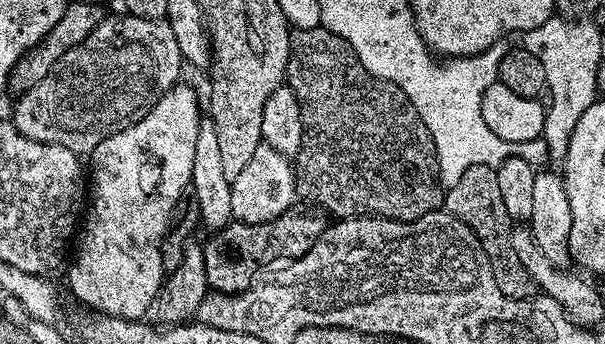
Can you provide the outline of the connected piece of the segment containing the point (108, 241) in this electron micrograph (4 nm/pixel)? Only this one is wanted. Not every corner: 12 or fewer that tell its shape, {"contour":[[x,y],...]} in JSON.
{"contour":[[179,82],[89,153],[70,290],[142,320],[204,112]]}

